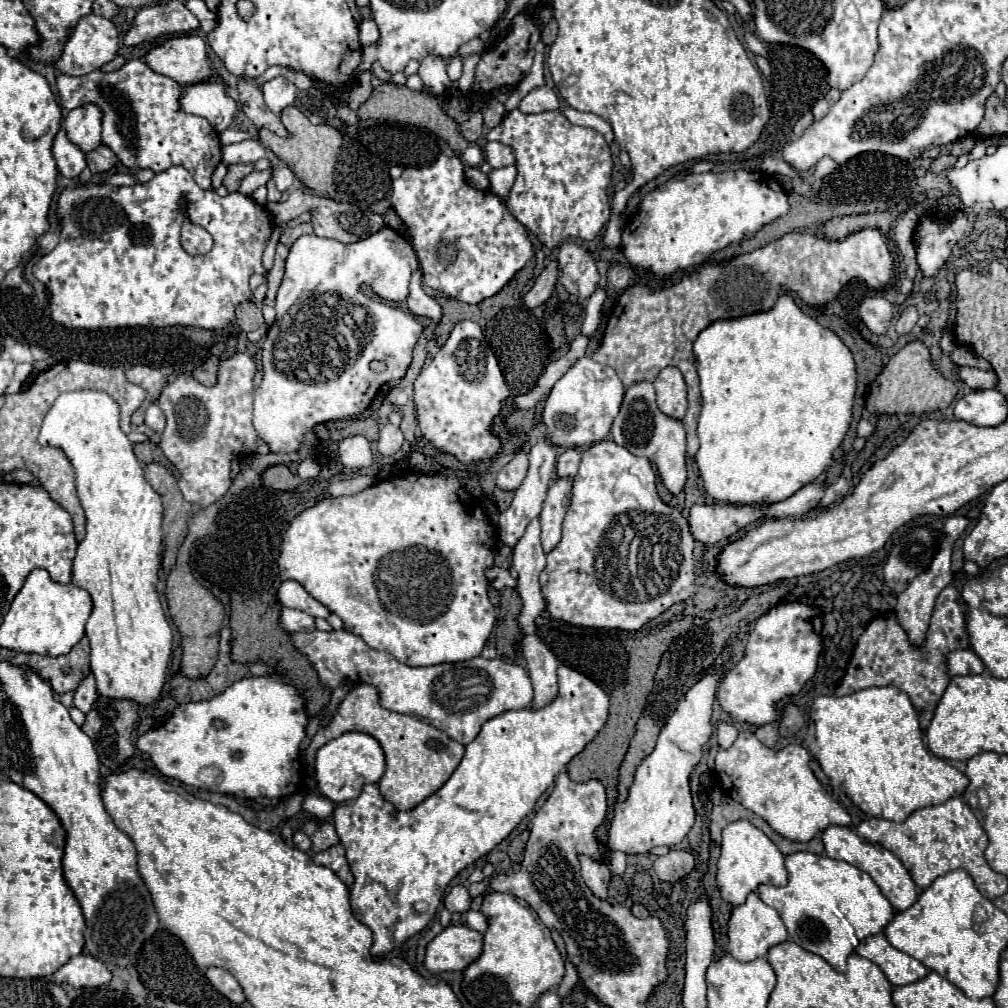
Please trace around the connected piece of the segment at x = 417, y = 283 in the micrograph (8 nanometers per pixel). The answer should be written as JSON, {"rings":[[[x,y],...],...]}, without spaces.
{"rings":[[[416,271],[412,275],[409,285],[407,306],[409,310],[413,310],[415,316],[439,320],[439,318],[441,318],[441,306],[439,306],[431,296],[427,296],[421,289],[421,278],[421,273],[419,271]]]}

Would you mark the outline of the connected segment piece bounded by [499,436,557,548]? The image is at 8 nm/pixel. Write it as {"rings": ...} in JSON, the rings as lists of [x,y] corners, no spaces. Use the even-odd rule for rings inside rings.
{"rings":[[[545,436],[545,438],[539,440],[539,442],[531,448],[531,452],[529,452],[529,472],[527,472],[523,484],[515,490],[515,498],[513,498],[511,506],[509,506],[505,512],[501,512],[501,516],[499,516],[499,530],[501,530],[501,532],[499,532],[499,538],[501,538],[501,542],[507,544],[509,548],[515,548],[515,544],[517,544],[519,538],[523,536],[527,524],[529,524],[535,516],[541,514],[541,506],[543,506],[543,500],[545,500],[545,496],[547,496],[549,480],[551,480],[551,476],[553,476],[553,472],[555,472],[555,460],[557,460],[557,452],[555,452],[555,450],[557,450],[557,448],[555,448],[555,446],[549,442],[549,438]]]}

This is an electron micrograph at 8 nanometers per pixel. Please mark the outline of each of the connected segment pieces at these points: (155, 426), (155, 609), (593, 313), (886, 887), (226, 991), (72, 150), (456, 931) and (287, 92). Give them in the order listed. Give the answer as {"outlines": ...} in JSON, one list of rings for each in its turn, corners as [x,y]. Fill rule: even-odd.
{"outlines":[[[[151,404],[147,408],[147,412],[145,412],[145,426],[149,426],[151,430],[155,430],[157,434],[163,432],[163,428],[165,428],[165,416],[163,416],[163,412],[161,412],[161,408],[157,404]]],[[[77,390],[61,394],[45,414],[39,444],[61,448],[71,460],[77,476],[77,494],[87,516],[87,536],[77,546],[71,582],[85,588],[93,600],[85,634],[91,640],[91,670],[97,680],[97,692],[107,698],[131,698],[139,704],[151,704],[161,696],[173,644],[173,630],[155,590],[163,538],[161,498],[143,478],[143,466],[133,454],[133,444],[119,426],[119,404],[107,392]]],[[[599,288],[589,300],[587,300],[587,306],[585,306],[585,320],[583,320],[583,326],[581,326],[581,332],[583,336],[587,338],[593,338],[597,326],[599,326],[599,312],[601,312],[601,306],[605,302],[605,290]]],[[[829,826],[827,830],[823,830],[823,844],[825,844],[825,854],[829,858],[835,858],[835,860],[845,860],[853,866],[857,866],[859,870],[867,872],[875,884],[881,888],[881,892],[885,894],[885,898],[891,902],[891,906],[901,912],[901,910],[907,910],[915,900],[917,900],[917,886],[913,884],[909,872],[903,868],[901,860],[885,850],[883,846],[875,846],[863,838],[859,838],[851,828],[847,826]]],[[[209,968],[207,970],[207,978],[231,1002],[235,1002],[235,1004],[243,1004],[245,1002],[245,994],[243,994],[239,982],[225,968]]],[[[63,128],[55,136],[53,156],[55,156],[59,172],[63,176],[67,176],[67,178],[77,178],[83,172],[83,168],[85,168],[85,154],[81,152],[81,148],[77,144],[73,144],[67,138]]],[[[465,924],[447,926],[425,948],[423,966],[431,974],[439,972],[463,972],[473,960],[479,958],[483,948],[483,934],[471,930]]],[[[277,76],[273,80],[267,80],[263,86],[263,96],[265,96],[265,104],[271,112],[279,114],[283,108],[293,106],[295,98],[297,98],[297,88],[293,82],[289,82],[283,76]]]]}

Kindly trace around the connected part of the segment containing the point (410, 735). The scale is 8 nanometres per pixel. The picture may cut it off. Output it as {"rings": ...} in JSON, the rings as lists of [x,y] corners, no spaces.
{"rings":[[[359,684],[337,706],[337,712],[331,718],[331,722],[313,736],[311,744],[301,756],[303,766],[307,770],[313,770],[315,752],[325,742],[345,732],[363,732],[363,734],[373,736],[381,744],[385,752],[385,760],[387,760],[387,770],[383,778],[379,780],[379,790],[383,798],[389,800],[397,810],[411,810],[417,804],[421,804],[427,796],[435,794],[455,772],[455,768],[459,766],[463,758],[463,750],[465,750],[463,744],[451,740],[447,734],[421,722],[419,718],[397,714],[397,712],[383,708],[379,704],[379,692],[371,684]]]}

